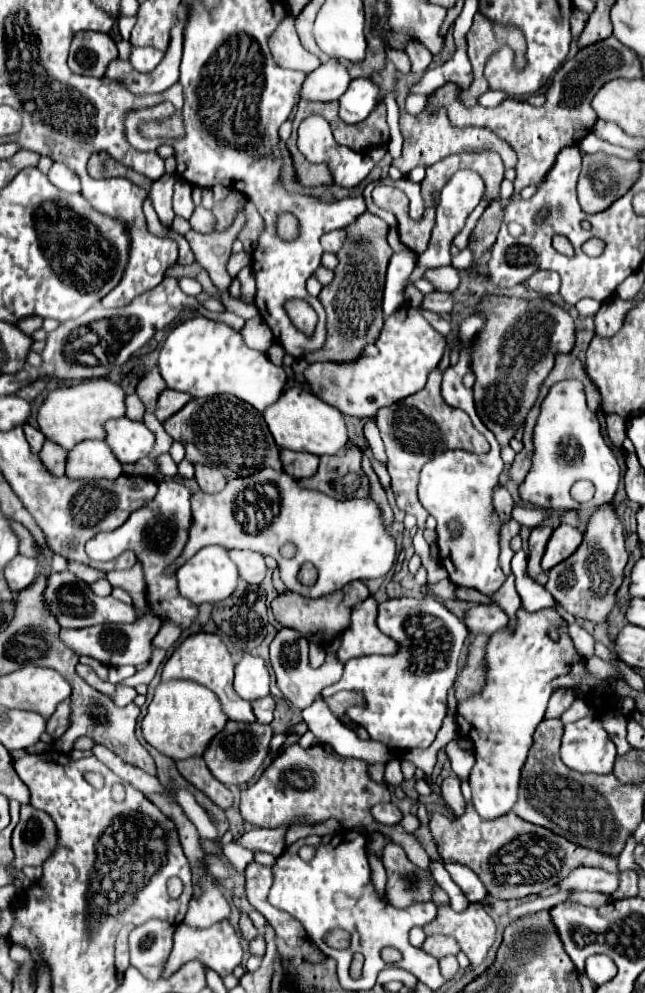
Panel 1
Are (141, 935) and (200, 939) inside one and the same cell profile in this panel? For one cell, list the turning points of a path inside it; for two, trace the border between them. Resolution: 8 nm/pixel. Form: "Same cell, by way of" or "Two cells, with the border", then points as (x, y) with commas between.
Two cells, with the border (161, 979), (164, 964), (166, 964), (166, 960), (173, 948), (175, 927)

